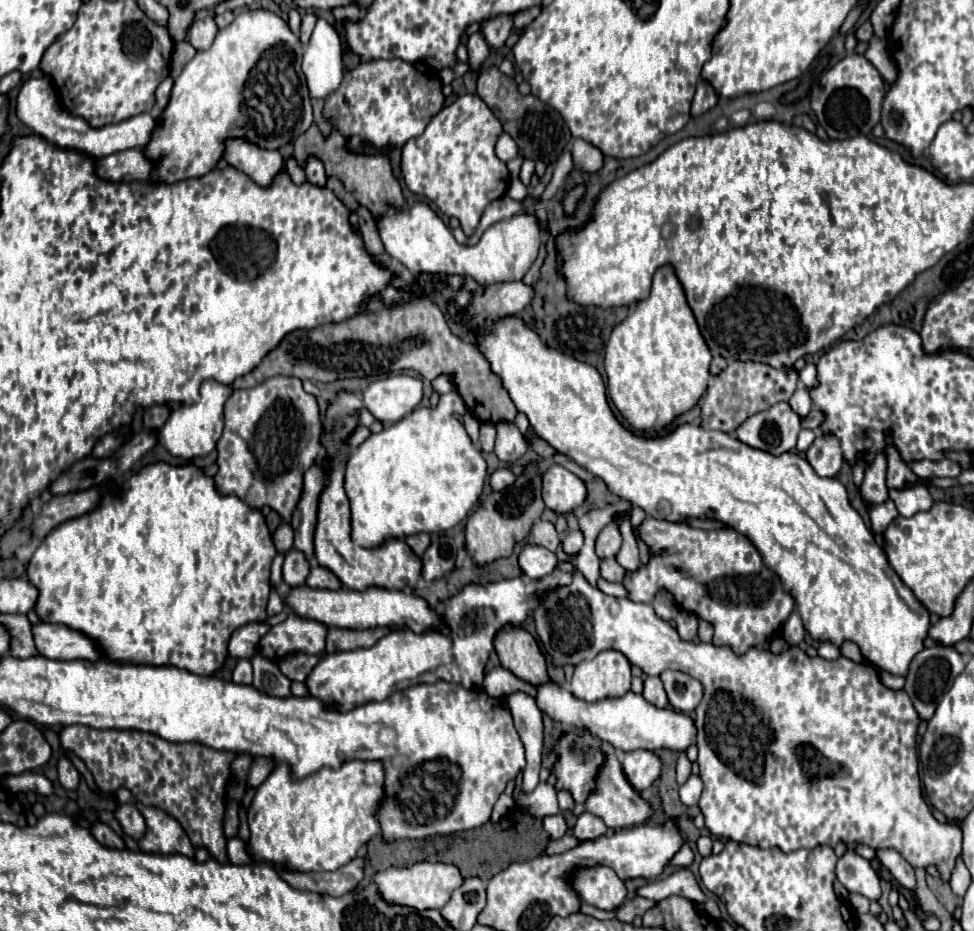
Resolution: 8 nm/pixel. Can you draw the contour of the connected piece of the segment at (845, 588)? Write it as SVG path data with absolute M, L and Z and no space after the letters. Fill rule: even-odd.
M514 316L502 318L494 324L486 324L484 330L474 330L474 334L484 336L478 348L488 358L492 372L502 378L518 412L524 412L536 434L558 452L602 478L610 492L628 498L652 518L670 522L708 518L744 534L756 546L764 564L778 574L782 588L794 598L802 624L814 640L830 642L838 648L846 640L856 642L864 660L874 668L896 676L908 674L912 656L924 650L924 638L930 630L930 612L896 576L874 534L850 506L846 488L836 478L816 476L808 460L796 452L772 456L742 444L732 434L712 432L692 424L682 424L668 436L646 440L632 434L616 420L606 400L602 376L594 366L548 348L524 320Z

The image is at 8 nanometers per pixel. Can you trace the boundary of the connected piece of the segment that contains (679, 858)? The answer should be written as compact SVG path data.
M684 846L684 848L672 858L672 864L676 864L676 866L690 866L692 860L694 860L694 852L692 852L688 846Z

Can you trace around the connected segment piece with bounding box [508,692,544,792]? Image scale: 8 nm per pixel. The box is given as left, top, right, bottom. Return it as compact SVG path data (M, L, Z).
M514 692L508 698L508 708L516 724L516 732L526 748L526 768L524 768L524 784L522 788L526 792L534 790L542 768L542 712L538 710L532 696L524 692Z

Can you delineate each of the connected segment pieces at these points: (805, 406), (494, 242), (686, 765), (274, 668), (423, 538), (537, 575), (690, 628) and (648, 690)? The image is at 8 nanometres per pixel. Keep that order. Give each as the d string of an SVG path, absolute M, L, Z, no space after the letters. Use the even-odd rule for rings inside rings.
M801 381L798 382L797 389L790 398L789 404L800 417L805 418L809 414L812 401L808 389Z
M414 204L412 208L394 210L388 208L378 222L378 232L386 252L402 262L412 274L446 274L474 280L478 286L490 286L496 282L522 280L528 268L538 258L540 230L536 218L530 214L514 214L510 220L492 224L474 246L460 246L448 226L428 204Z
M680 754L680 758L678 758L678 762L676 762L676 782L682 786L686 780L688 780L688 776L690 776L690 770L692 770L692 764L690 764L690 760L686 758L686 754Z
M256 654L252 658L252 666L254 666L254 684L258 686L262 692L270 694L270 696L290 696L290 680L280 672L278 664L272 660L262 658L260 654Z
M414 534L414 536L408 536L406 538L406 544L412 548L412 552L416 554L416 556L422 556L424 554L424 550L428 548L428 544L430 544L430 536L428 534Z
M526 544L526 548L520 554L520 568L528 578L540 580L548 574L554 572L558 564L558 558L554 552L548 552L542 546L534 546L534 544Z
M682 610L682 612L676 616L676 630L678 630L678 634L680 634L682 640L688 640L688 642L698 640L698 636L696 636L698 618L696 618L692 612Z
M648 676L644 680L644 694L642 694L650 704L654 704L656 708L666 708L668 706L668 696L664 692L662 680L658 676Z

